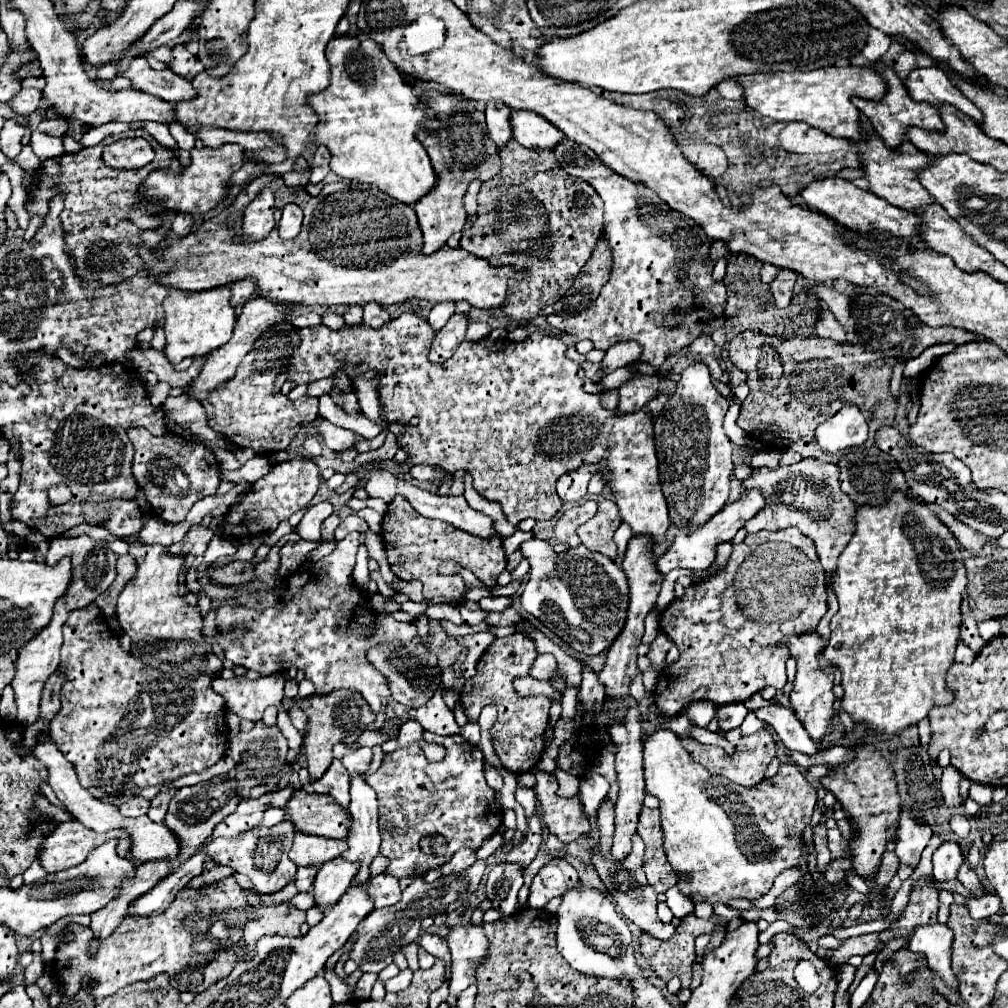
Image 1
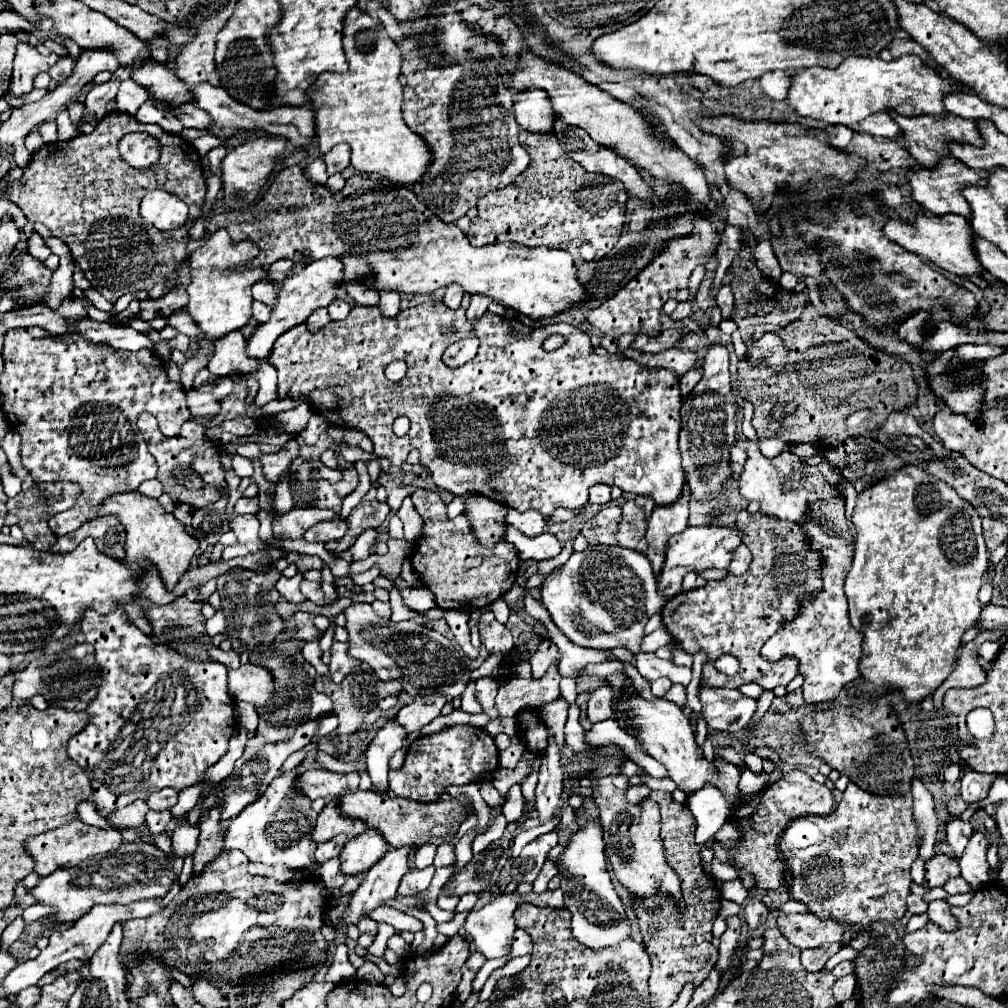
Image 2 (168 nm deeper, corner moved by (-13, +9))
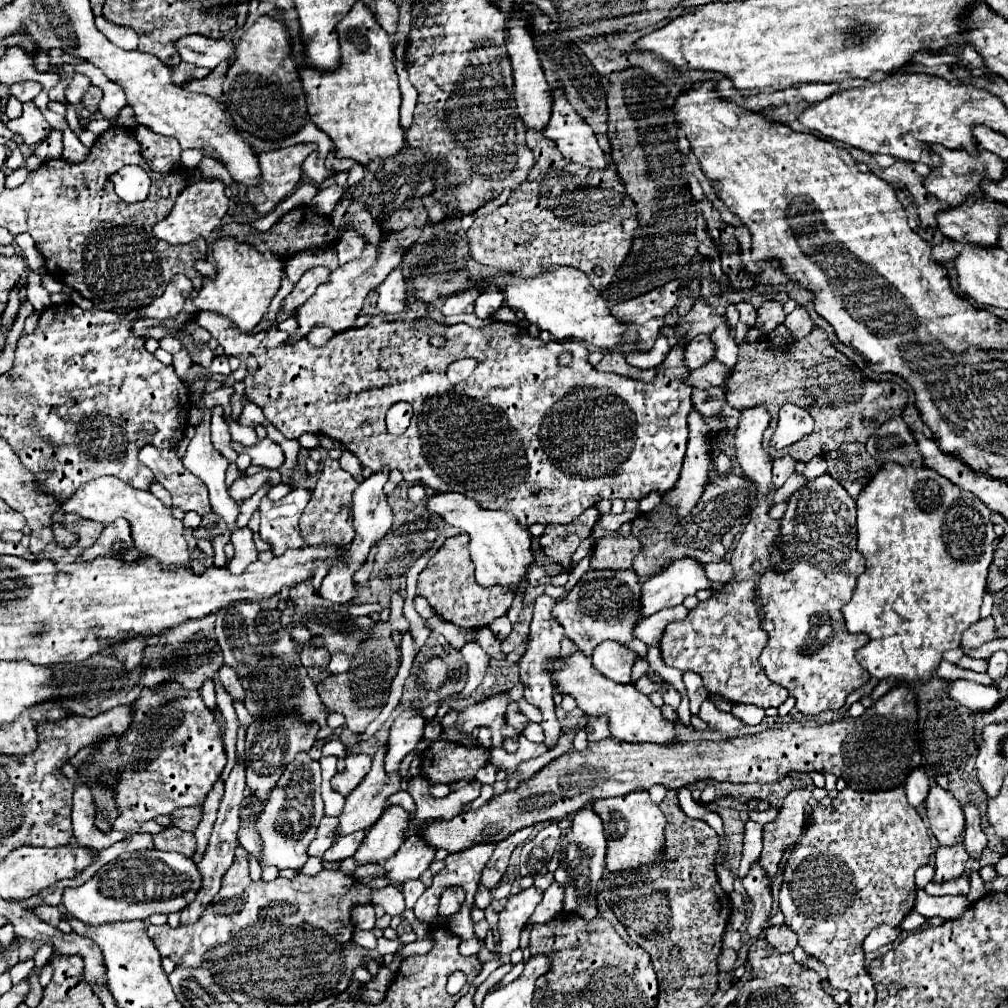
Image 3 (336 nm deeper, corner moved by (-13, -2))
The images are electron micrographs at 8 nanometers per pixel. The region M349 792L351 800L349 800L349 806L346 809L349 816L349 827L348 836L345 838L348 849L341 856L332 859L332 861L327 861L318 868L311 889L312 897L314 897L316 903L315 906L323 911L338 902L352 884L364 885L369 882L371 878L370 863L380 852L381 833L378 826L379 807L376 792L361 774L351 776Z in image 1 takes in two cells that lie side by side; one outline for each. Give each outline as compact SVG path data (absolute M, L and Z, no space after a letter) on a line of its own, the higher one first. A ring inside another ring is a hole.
M361 774L351 776L351 784L349 789L351 800L347 807L349 816L348 836L345 838L348 844L348 849L341 855L343 859L350 862L360 863L360 868L356 872L356 877L353 878L353 885L364 885L369 882L371 861L380 852L381 833L379 831L379 810L377 805L377 795L369 783L362 777Z
M341 856L322 864L318 868L311 889L315 906L324 911L338 902L353 884L358 868L360 868L360 863L350 862Z

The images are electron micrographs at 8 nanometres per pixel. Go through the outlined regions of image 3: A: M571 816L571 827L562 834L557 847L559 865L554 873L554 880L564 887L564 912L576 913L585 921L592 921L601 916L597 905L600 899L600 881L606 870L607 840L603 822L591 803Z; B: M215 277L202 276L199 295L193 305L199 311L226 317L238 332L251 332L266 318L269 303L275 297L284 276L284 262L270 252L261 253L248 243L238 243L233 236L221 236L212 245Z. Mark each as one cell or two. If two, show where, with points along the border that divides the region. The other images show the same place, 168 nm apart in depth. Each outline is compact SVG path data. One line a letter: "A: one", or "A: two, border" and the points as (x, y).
A: one
B: one

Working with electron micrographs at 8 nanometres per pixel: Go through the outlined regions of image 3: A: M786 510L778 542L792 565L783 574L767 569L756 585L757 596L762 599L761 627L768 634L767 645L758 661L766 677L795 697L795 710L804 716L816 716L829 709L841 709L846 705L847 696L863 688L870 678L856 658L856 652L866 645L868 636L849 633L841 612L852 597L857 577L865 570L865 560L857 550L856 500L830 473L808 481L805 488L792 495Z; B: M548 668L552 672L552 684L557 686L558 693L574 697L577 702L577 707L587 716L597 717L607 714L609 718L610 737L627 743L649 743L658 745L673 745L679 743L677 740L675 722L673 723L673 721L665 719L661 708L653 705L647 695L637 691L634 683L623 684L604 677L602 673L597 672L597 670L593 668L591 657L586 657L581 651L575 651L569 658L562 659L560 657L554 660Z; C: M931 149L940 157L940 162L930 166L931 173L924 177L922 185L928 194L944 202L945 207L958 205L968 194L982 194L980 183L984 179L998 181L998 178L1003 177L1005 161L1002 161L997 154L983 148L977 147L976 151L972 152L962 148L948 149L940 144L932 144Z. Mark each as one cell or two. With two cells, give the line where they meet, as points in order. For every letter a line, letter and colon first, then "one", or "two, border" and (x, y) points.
A: one
B: one
C: one

